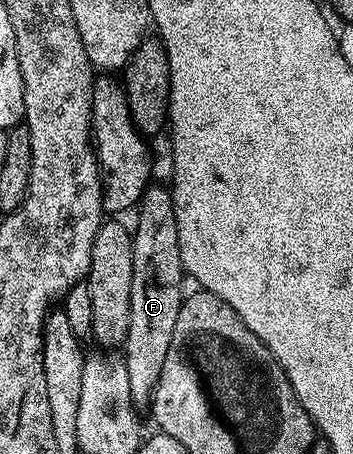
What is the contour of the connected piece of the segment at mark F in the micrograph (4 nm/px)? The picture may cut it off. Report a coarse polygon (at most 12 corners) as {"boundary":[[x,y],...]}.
{"boundary":[[144,188],[122,358],[147,404],[186,279],[172,192]]}

